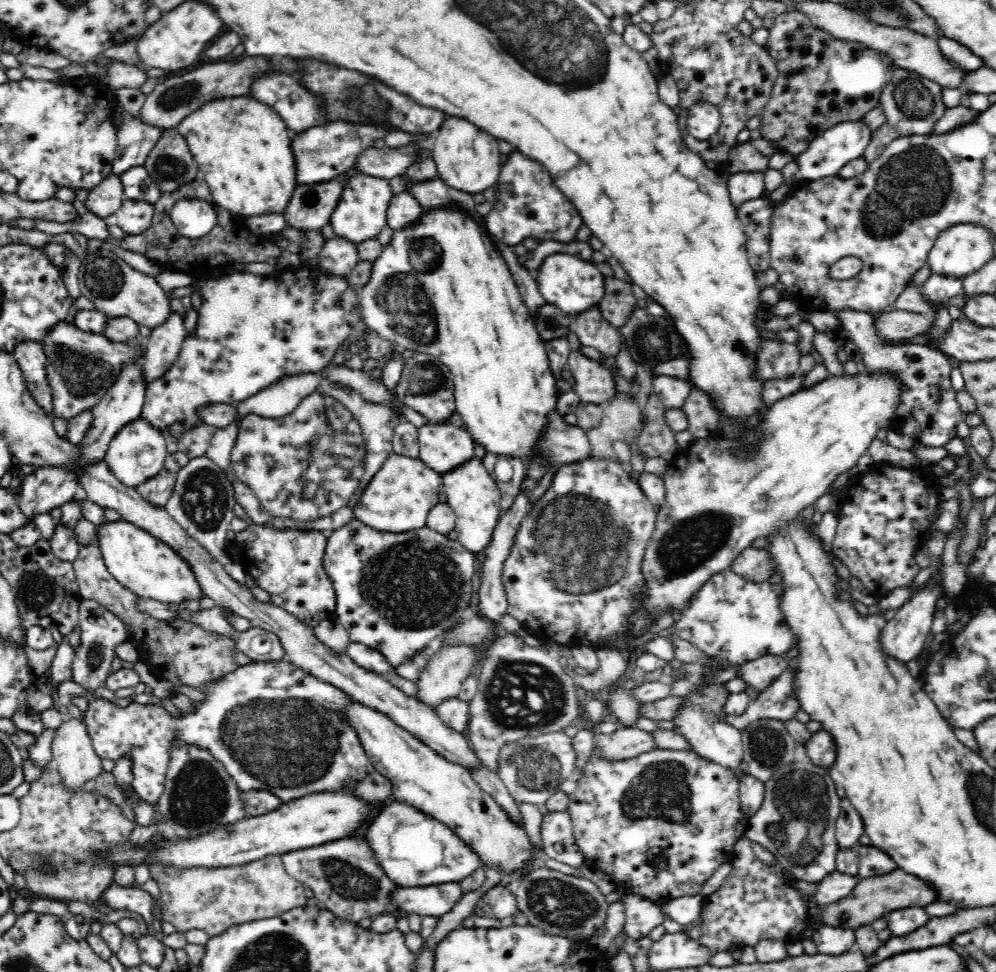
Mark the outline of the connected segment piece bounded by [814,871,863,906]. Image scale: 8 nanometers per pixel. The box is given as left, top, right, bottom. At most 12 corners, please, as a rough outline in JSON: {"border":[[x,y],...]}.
{"border":[[832,872],[819,881],[814,901],[829,905],[850,896],[863,878]]}

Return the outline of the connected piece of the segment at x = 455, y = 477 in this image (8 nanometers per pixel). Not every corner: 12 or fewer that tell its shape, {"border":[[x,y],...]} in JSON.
{"border":[[476,456],[441,475],[457,541],[489,545],[500,489]]}

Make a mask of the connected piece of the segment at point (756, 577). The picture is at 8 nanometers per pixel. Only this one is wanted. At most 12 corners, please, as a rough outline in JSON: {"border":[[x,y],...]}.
{"border":[[745,548],[729,568],[756,584],[774,574],[764,548]]}

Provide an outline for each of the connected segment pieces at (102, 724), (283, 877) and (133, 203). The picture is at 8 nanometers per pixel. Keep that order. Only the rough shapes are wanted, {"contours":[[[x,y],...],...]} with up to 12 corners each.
{"contours":[[[287,658],[237,666],[172,716],[88,698],[98,757],[157,804],[174,745],[283,803],[371,771],[346,691]],[[281,855],[226,868],[150,866],[182,934],[306,906]],[[125,198],[110,221],[126,235],[151,225],[150,202]]]}

